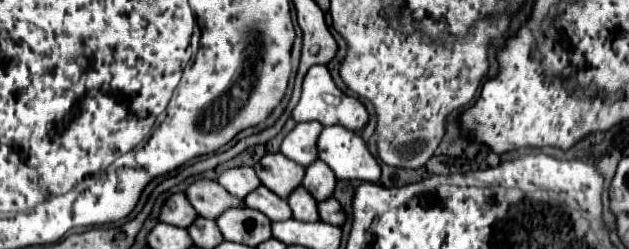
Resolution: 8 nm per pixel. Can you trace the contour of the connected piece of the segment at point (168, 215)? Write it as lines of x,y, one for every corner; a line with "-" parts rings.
173,194
161,210
161,220
165,224
179,226
179,228
189,228
195,222
195,218
197,218
197,212
191,208
185,194

